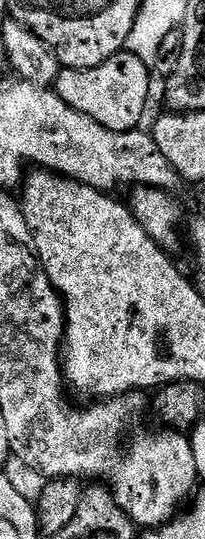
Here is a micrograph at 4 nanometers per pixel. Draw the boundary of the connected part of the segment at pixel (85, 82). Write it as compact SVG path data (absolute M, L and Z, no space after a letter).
M122 51L99 67L90 69L62 68L57 74L55 92L75 111L95 119L111 131L129 133L142 123L141 116L149 105L149 69L138 54Z

